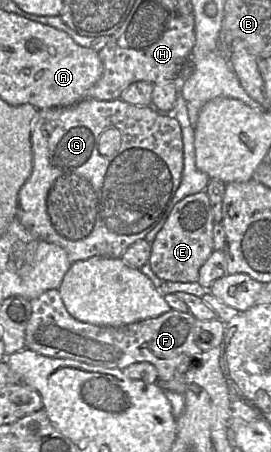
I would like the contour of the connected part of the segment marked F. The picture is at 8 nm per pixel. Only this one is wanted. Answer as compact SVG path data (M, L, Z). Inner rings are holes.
M58 289L48 290L38 298L30 300L30 303L32 314L26 327L25 349L50 358L70 359L94 367L118 370L123 370L134 363L147 362L156 368L159 380L169 381L177 375L185 374L194 357L203 352L195 344L195 318L190 312L182 313L171 309L156 318L146 319L122 327L104 327L84 323L73 318L66 310Z

